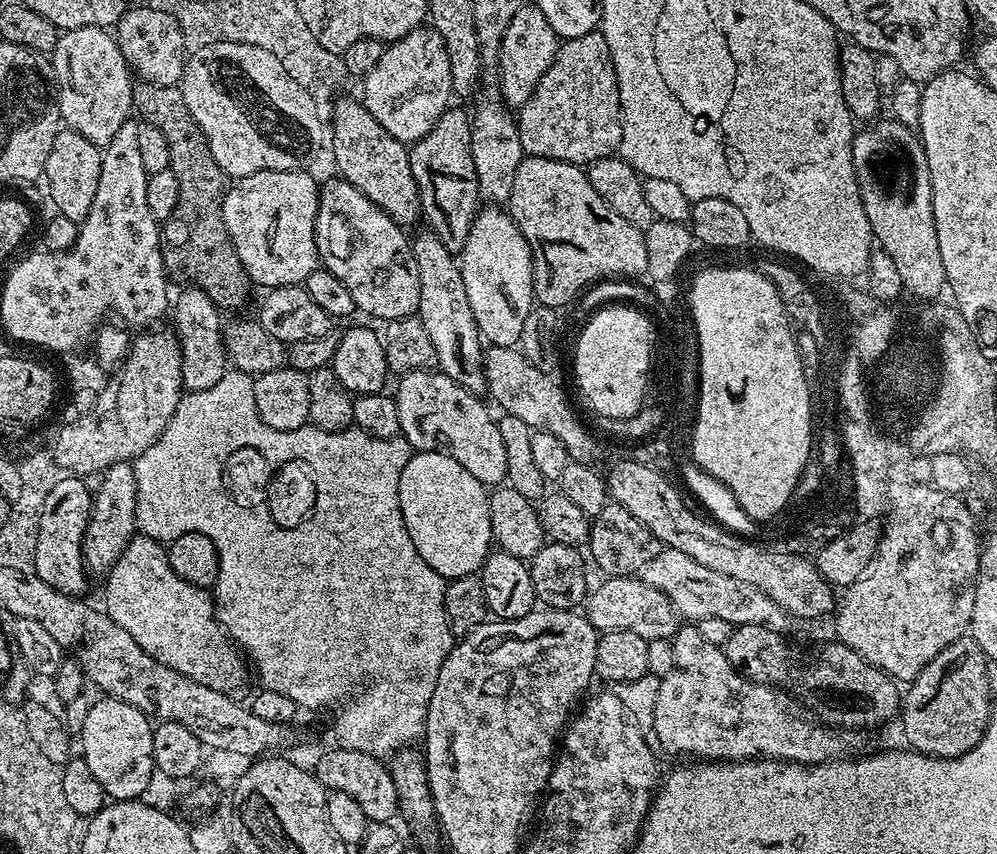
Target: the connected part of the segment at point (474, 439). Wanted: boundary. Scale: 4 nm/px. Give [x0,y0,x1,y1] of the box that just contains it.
[394,368,508,486]

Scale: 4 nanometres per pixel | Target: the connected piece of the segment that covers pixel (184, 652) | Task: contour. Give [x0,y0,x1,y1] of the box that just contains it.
[103,534,245,690]

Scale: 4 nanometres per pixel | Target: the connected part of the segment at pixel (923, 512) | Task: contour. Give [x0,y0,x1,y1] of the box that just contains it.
[834,484,981,682]

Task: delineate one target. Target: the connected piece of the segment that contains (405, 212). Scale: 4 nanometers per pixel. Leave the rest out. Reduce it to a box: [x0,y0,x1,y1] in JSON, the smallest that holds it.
[330,96,422,226]

